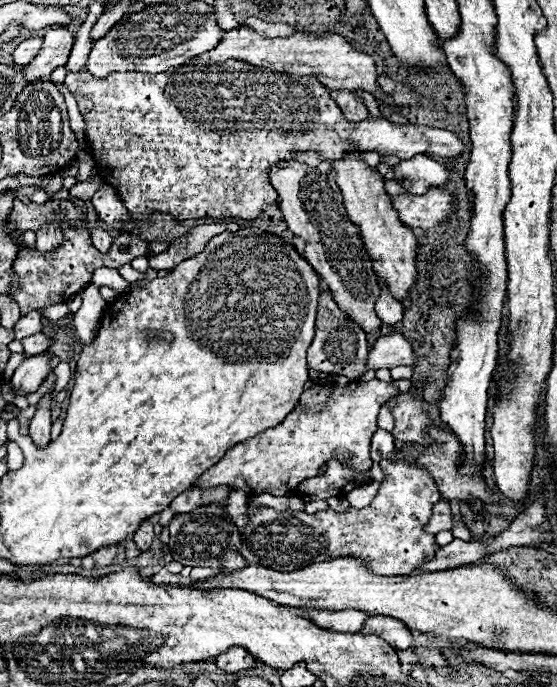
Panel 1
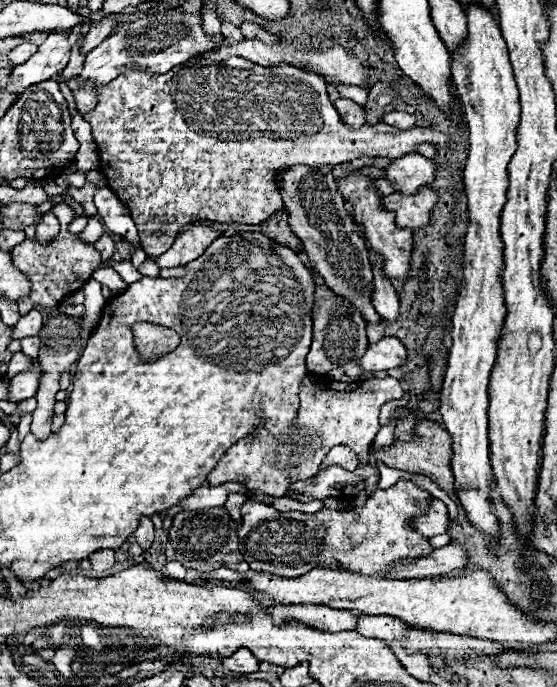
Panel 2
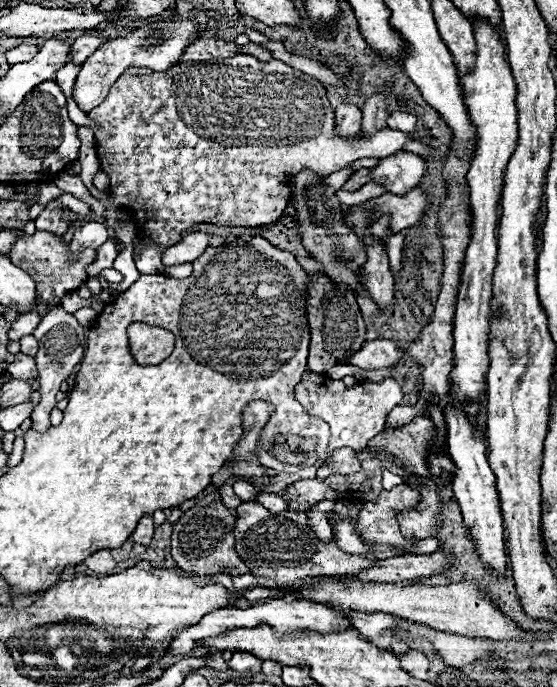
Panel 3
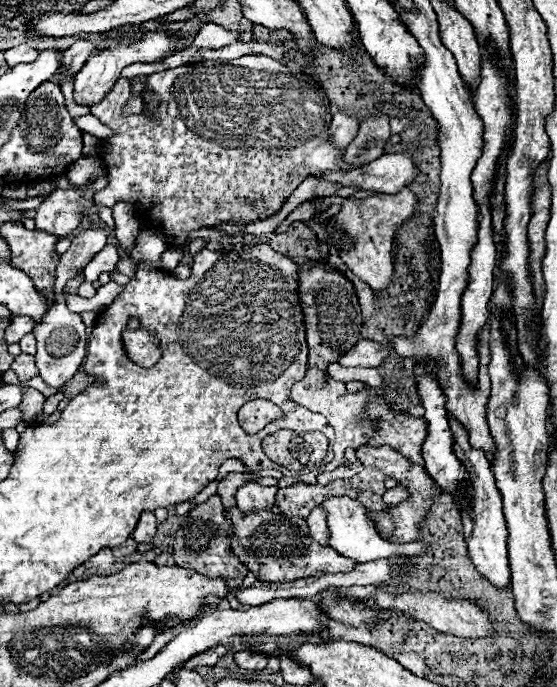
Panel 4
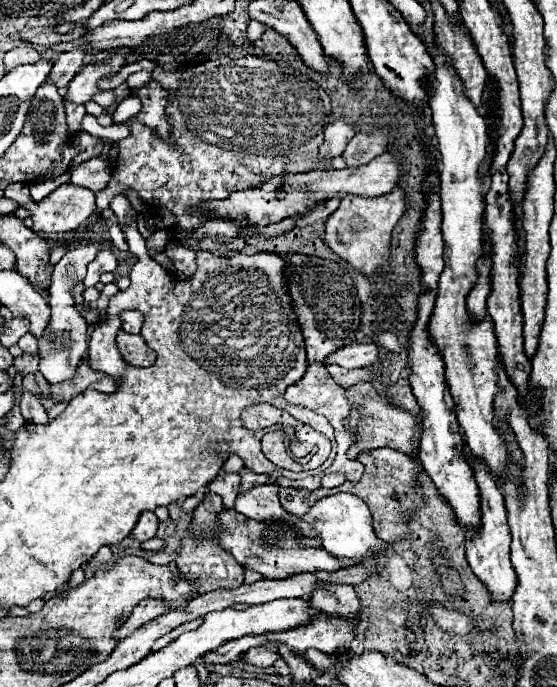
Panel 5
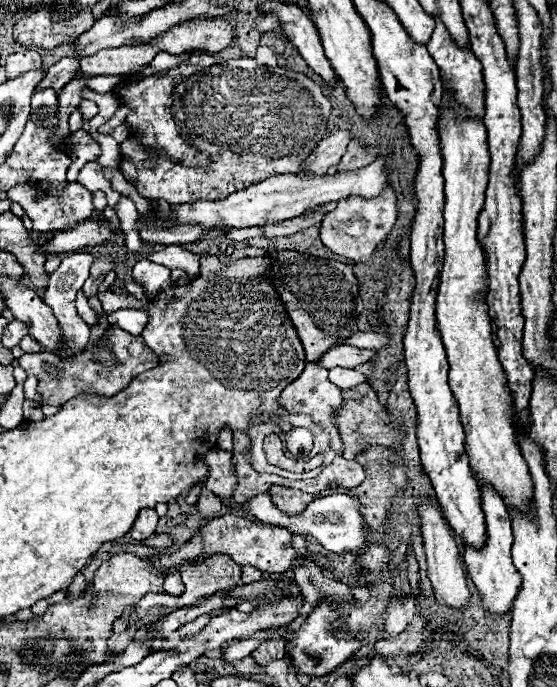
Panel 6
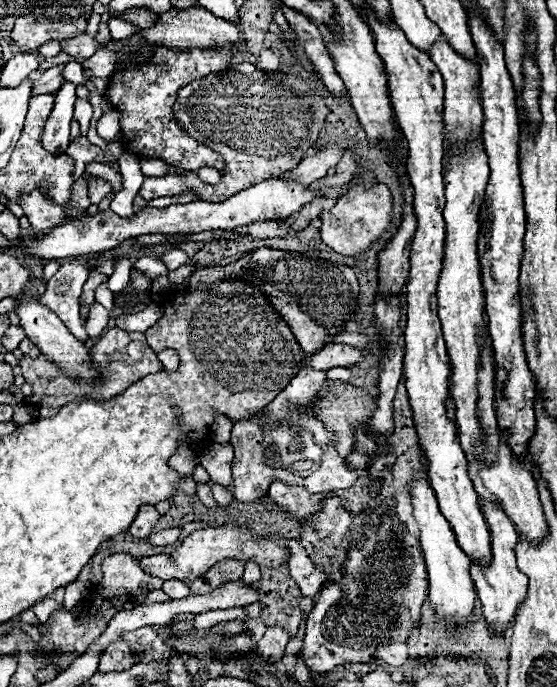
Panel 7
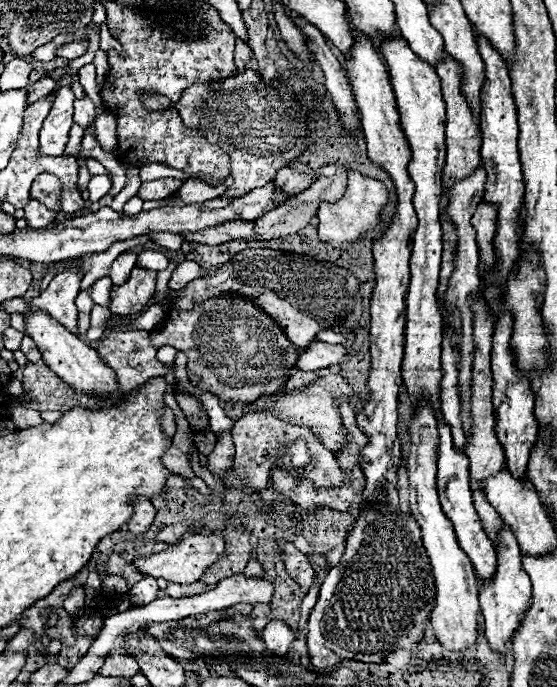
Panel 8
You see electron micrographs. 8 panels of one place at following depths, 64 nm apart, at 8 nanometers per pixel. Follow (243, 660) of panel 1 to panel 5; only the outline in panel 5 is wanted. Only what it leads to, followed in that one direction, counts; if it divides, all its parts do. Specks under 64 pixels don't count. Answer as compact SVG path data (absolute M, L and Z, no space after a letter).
M274 642L266 644L266 646L258 646L258 648L252 648L250 652L246 652L242 656L242 660L246 660L248 664L252 666L258 666L258 668L268 668L274 664L274 660L278 660L278 646Z

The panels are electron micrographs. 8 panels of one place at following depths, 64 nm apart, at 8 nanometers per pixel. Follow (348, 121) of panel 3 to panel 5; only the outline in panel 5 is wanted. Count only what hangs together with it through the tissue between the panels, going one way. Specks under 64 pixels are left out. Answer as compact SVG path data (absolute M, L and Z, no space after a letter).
M334 120L326 132L324 132L324 142L322 142L322 160L334 160L342 156L346 150L346 144L354 138L354 128L348 126L342 120Z

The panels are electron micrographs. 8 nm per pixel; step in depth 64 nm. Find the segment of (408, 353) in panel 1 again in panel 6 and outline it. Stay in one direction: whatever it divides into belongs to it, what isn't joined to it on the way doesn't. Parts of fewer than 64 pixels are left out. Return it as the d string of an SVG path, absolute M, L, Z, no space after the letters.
M338 344L338 348L330 348L330 352L326 352L326 356L322 356L322 360L316 360L318 366L322 368L334 368L334 366L342 366L342 368L356 368L368 360L372 360L376 354L376 350L368 350L368 348L354 348L348 344Z

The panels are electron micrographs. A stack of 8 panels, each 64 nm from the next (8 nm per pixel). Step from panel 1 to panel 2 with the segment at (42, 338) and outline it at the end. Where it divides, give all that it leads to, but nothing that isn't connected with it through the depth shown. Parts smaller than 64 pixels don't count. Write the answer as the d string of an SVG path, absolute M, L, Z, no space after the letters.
M28 336L26 340L20 340L22 342L22 352L30 358L36 358L38 356L38 348L40 348L40 338L38 336Z

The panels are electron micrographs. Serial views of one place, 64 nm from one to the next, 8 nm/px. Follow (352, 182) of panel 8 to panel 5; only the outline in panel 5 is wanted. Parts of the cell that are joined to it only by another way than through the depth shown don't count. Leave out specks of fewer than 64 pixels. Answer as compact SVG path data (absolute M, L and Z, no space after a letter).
M398 188L378 198L346 196L340 200L338 210L330 214L324 224L324 242L334 254L346 260L352 268L360 270L362 274L374 274L380 266L388 262L392 230L402 214L404 214L404 194Z

